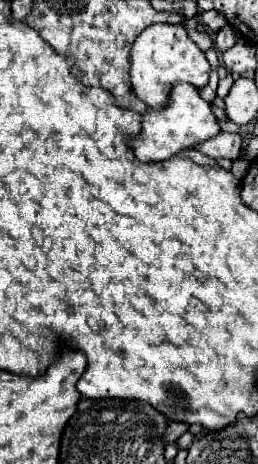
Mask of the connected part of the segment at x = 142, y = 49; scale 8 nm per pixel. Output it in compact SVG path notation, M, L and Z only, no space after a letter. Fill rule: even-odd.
M156 23L144 29L132 45L130 51L130 83L136 97L140 97L148 107L158 107L168 101L168 89L172 83L190 83L196 89L204 89L210 77L210 63L196 47L196 43L188 37L186 29L180 25L164 25Z

